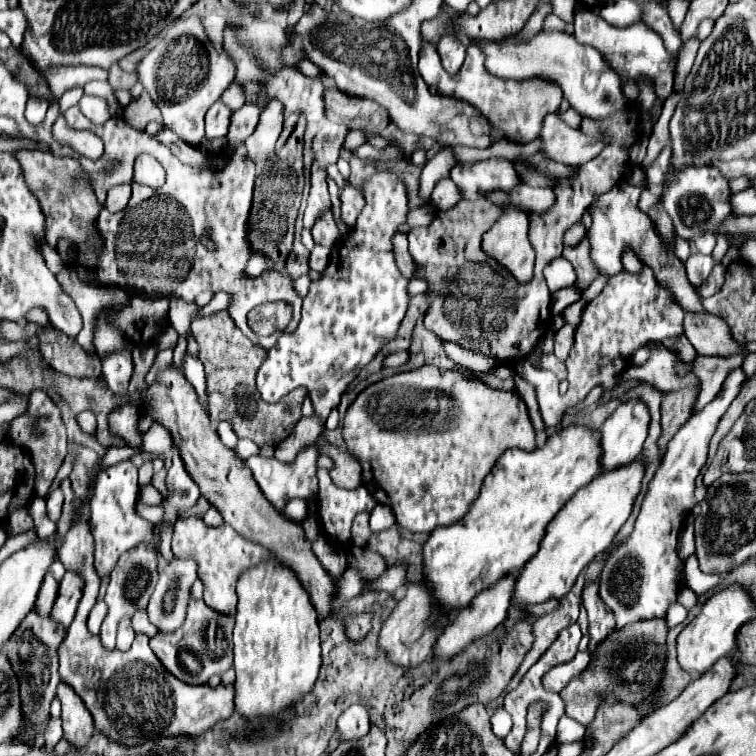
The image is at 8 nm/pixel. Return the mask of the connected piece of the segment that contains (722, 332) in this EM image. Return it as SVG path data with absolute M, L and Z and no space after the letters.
M684 313L684 335L698 355L732 355L744 349L730 339L728 325L716 315Z

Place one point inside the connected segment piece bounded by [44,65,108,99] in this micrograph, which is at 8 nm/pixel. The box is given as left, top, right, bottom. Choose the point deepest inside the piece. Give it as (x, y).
(59, 79)

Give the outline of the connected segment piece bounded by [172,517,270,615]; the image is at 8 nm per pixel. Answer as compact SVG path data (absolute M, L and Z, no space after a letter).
M196 517L178 519L172 535L172 553L178 559L194 559L198 563L198 579L204 585L204 603L208 603L214 611L222 611L226 615L234 615L236 611L236 581L240 571L270 555L266 547L240 537L230 525L208 527L202 519Z

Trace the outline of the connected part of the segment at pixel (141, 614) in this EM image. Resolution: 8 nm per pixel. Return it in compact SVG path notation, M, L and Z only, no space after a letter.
M144 609L134 613L134 617L132 617L132 625L134 625L134 631L136 631L136 633L144 633L144 635L148 635L148 637L154 637L154 635L158 633L156 625L152 625L152 623L148 621L148 615L146 615Z

